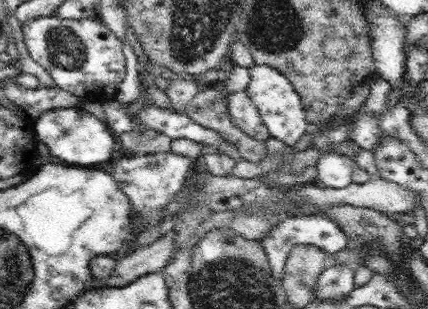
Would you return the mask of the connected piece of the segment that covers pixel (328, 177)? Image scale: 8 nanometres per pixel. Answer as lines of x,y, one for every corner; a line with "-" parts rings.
334,152
321,154
316,165
318,170
316,183
337,189
346,188
352,184
355,165
348,155

